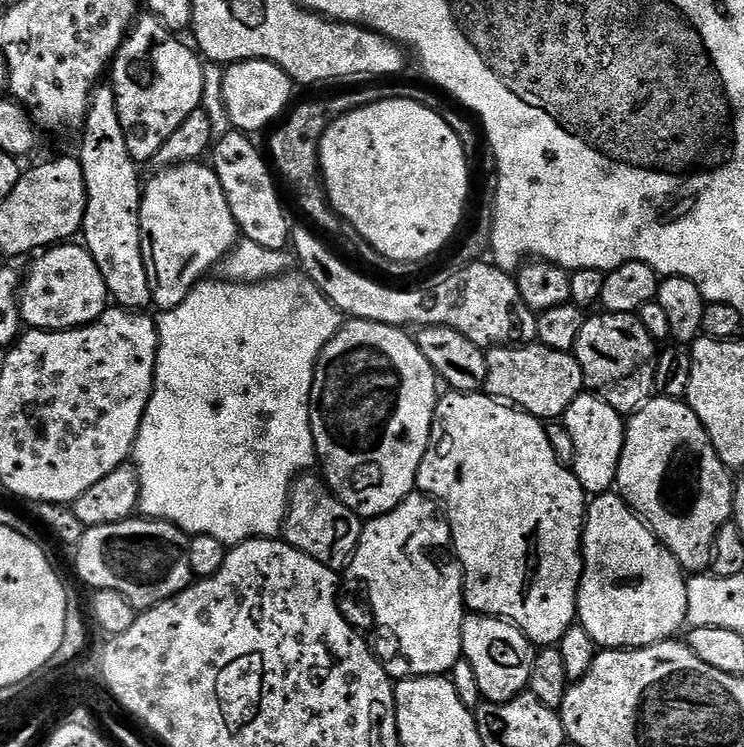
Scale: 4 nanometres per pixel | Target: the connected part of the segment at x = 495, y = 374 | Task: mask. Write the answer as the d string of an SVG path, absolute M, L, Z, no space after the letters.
M539 342L487 349L486 382L483 391L501 402L507 402L519 408L521 412L529 412L541 422L559 421L564 411L570 406L570 402L574 402L574 398L578 398L585 388L582 366L576 361L571 351L551 349L550 346Z

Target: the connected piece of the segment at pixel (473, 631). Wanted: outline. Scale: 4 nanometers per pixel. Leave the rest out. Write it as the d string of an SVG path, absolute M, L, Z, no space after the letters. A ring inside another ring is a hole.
M468 614L462 626L464 639L463 659L468 660L478 680L478 690L485 701L501 704L513 700L525 691L530 682L530 666L534 645L527 640L521 628L502 620L499 616Z

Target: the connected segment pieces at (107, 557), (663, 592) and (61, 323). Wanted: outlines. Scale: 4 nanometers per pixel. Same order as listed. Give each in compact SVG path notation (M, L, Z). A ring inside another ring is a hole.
M133 518L87 529L74 548L79 583L89 584L92 590L114 590L137 610L153 608L185 592L193 583L188 542L189 537L175 524L151 518Z
M619 494L595 497L587 505L582 541L584 569L580 575L580 589L576 595L579 627L594 638L601 649L645 648L673 639L687 618L687 579L680 564L661 544L647 524L628 507Z
M61 242L41 251L23 277L18 293L21 321L29 329L61 332L93 324L110 307L108 287L98 270L98 262L80 242Z

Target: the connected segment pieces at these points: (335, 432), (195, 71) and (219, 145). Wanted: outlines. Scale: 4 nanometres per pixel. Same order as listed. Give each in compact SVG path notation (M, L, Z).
M349 319L316 363L310 422L319 471L332 493L361 518L381 516L413 495L418 466L428 449L438 399L438 377L405 329Z
M144 14L128 31L128 37L112 59L110 86L116 95L118 122L122 122L122 134L126 134L126 146L130 146L130 154L138 162L156 157L166 138L190 114L201 111L204 64L180 39L157 16Z
M235 130L219 137L210 149L210 167L218 174L218 182L222 182L222 194L230 202L230 214L234 214L239 235L266 250L284 252L290 244L290 223L276 189L277 177L265 153L260 153L252 140L255 139L251 135Z

